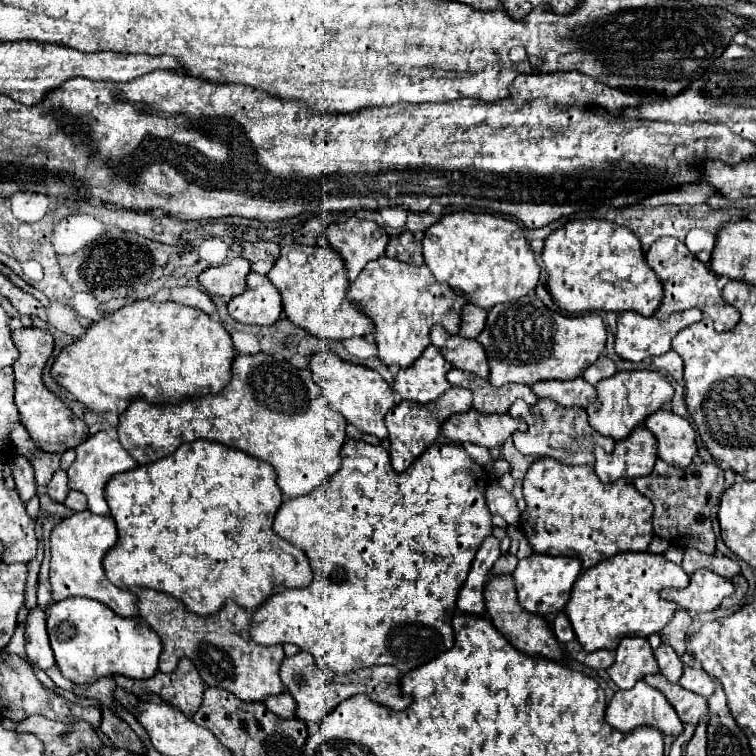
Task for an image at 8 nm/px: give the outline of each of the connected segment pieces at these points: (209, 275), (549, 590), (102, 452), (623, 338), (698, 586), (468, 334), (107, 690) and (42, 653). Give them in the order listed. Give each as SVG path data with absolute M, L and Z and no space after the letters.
M235 258L223 266L207 268L199 274L201 286L215 296L221 296L225 300L231 300L233 296L245 292L247 284L245 278L251 270L251 262L245 258Z
M531 554L529 558L519 560L513 578L517 584L517 596L519 604L527 608L529 612L547 614L547 612L559 612L571 598L571 588L581 574L581 560L573 556L549 556L549 554Z
M103 430L97 432L97 434L87 436L87 438L75 448L75 452L77 452L77 460L75 460L75 464L67 470L69 486L71 486L73 490L79 490L79 492L83 492L83 494L87 496L87 500L89 500L89 510L91 510L91 512L101 514L101 516L107 516L107 514L109 514L109 506L107 506L107 502L105 502L105 498L103 498L103 488L105 488L105 484L109 482L109 478L111 478L113 474L117 474L117 472L127 472L127 470L135 468L137 462L127 454L127 450L119 444L117 438L109 436L109 434L103 432Z
M691 308L691 310L683 310L677 312L673 316L669 316L667 320L657 320L655 316L651 318L643 318L637 312L621 312L619 320L617 320L617 334L615 334L615 352L623 358L623 360L631 360L631 362L641 362L645 358L653 358L653 356L661 356L665 352L671 350L671 340L675 338L675 334L683 328L687 328L689 324L695 324L703 318L701 310Z
M695 570L691 576L691 584L683 590L665 590L661 592L661 598L671 600L679 604L685 610L693 612L711 612L715 610L723 598L731 596L735 592L733 584L725 580L723 576L711 572L711 570Z
M465 304L461 308L461 328L459 328L459 336L465 338L477 338L481 328L485 326L485 316L487 310L477 308L475 304Z
M103 676L93 684L83 684L83 686L73 686L73 692L77 696L85 696L85 698L95 698L101 704L109 704L111 710L113 708L113 690L115 690L115 680L111 676Z
M35 606L33 610L29 610L27 622L25 622L25 650L27 650L27 658L31 658L39 668L47 670L53 666L53 650L49 646L49 636L47 636L47 628L45 628L45 608Z

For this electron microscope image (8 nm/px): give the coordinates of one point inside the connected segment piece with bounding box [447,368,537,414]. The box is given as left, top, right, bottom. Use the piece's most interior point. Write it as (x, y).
(488, 400)

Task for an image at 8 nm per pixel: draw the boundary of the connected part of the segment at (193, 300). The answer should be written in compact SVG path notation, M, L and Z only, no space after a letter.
M173 288L171 300L179 302L179 304L185 304L185 306L199 308L199 310L203 310L207 314L213 314L217 310L213 300L209 298L209 294L203 292L203 290L197 290L197 288Z

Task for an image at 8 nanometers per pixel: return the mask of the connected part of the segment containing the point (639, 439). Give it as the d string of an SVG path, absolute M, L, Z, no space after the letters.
M637 426L629 438L615 442L611 454L603 450L595 450L593 454L597 458L595 472L603 482L613 482L619 478L635 480L653 470L657 460L657 442L645 426Z

